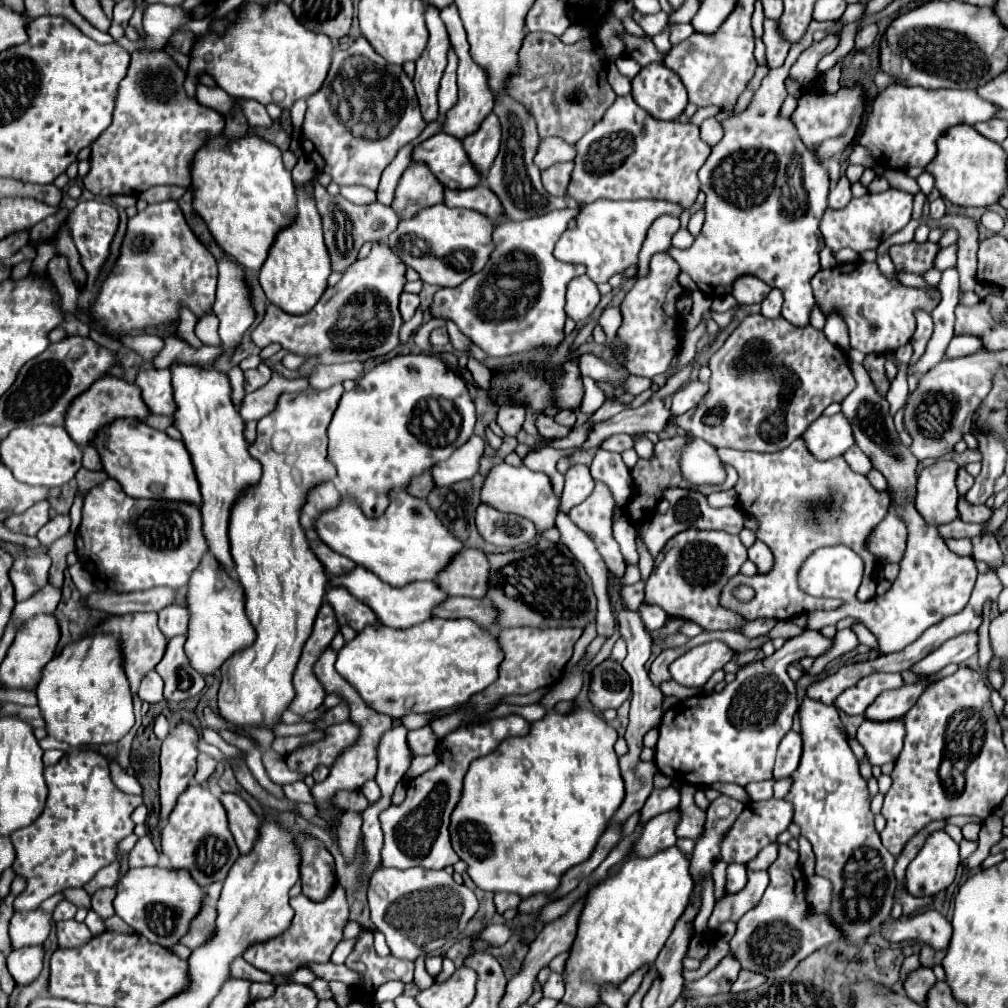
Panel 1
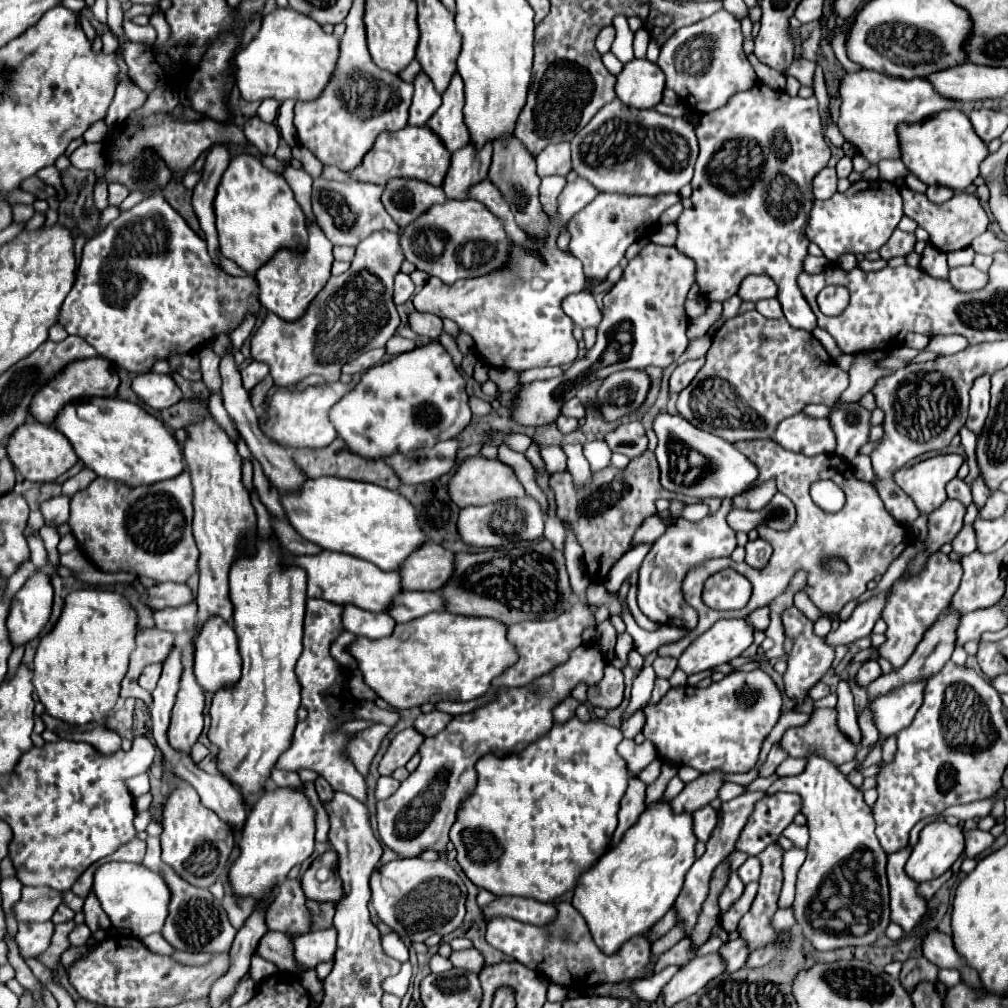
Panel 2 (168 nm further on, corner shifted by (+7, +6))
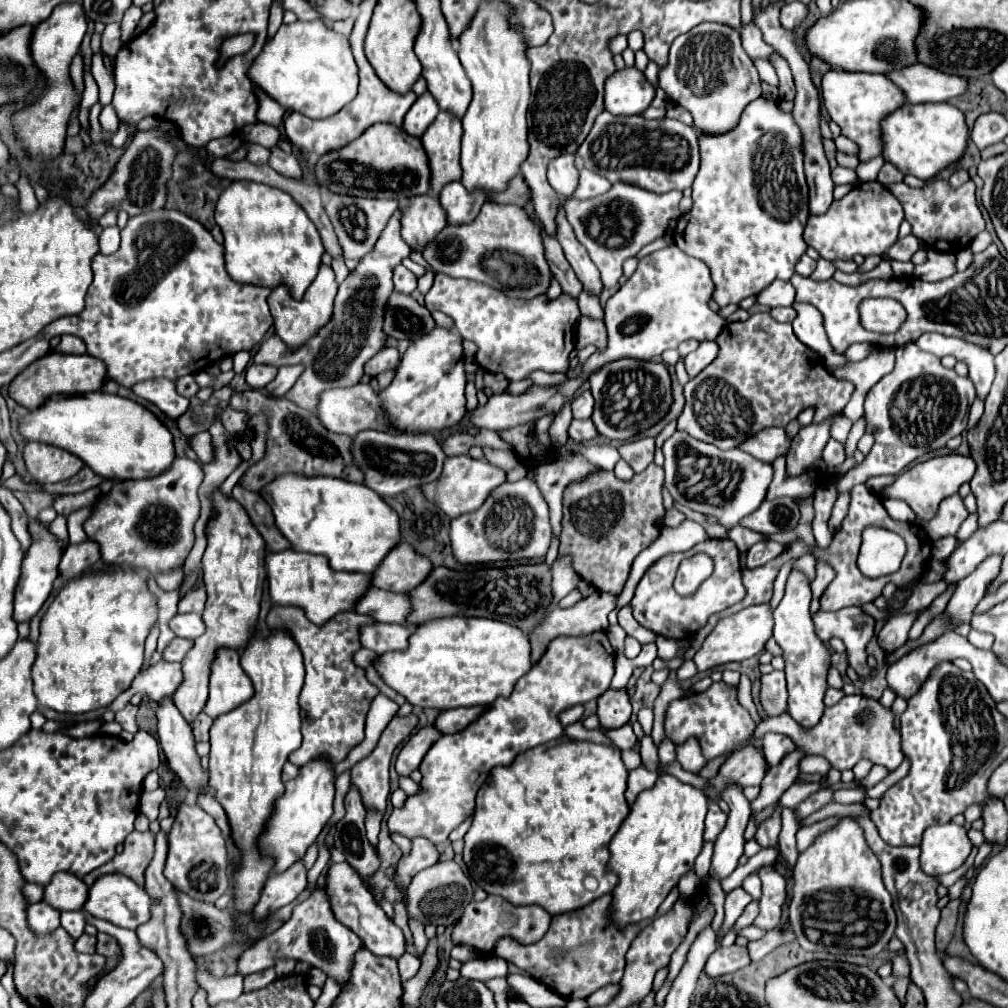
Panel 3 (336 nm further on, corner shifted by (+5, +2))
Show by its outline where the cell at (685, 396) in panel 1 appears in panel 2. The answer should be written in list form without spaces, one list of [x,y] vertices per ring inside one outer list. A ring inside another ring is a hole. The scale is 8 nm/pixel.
[[[697,358],[697,360],[687,360],[683,364],[679,364],[673,374],[671,374],[671,380],[669,380],[669,388],[671,388],[671,394],[677,394],[681,392],[693,378],[695,374],[701,370],[703,366],[703,360],[705,358]]]

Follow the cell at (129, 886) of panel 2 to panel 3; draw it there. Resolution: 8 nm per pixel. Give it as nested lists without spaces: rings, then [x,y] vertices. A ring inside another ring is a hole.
[[[103,874],[89,888],[89,898],[87,898],[83,910],[91,912],[97,918],[109,920],[115,926],[135,930],[139,924],[145,924],[147,920],[151,920],[151,904],[155,904],[155,900],[147,894],[145,886],[135,884],[125,874]]]

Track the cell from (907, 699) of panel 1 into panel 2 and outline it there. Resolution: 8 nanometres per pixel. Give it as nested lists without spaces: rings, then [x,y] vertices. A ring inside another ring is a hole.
[[[947,606],[943,612],[941,612],[941,616],[937,618],[937,622],[925,632],[925,636],[923,636],[923,640],[917,644],[917,650],[913,652],[913,656],[907,660],[907,664],[901,668],[901,670],[897,670],[897,672],[891,672],[891,674],[883,674],[881,678],[877,678],[873,684],[869,684],[869,688],[867,688],[867,694],[869,694],[869,698],[879,698],[881,694],[887,694],[889,690],[893,690],[893,688],[897,688],[897,686],[901,686],[901,684],[905,684],[905,682],[913,682],[913,680],[927,680],[929,676],[933,676],[933,674],[937,674],[943,666],[945,666],[945,662],[951,658],[951,654],[953,654],[953,650],[955,650],[955,640],[957,640],[957,624],[959,624],[959,614],[957,612],[953,612],[953,608],[951,606]]]

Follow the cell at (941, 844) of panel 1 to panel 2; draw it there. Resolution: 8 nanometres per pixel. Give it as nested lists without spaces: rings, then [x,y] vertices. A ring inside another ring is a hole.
[[[945,820],[931,822],[919,832],[919,842],[913,846],[905,872],[917,882],[933,880],[945,874],[963,850],[961,826],[951,826]]]

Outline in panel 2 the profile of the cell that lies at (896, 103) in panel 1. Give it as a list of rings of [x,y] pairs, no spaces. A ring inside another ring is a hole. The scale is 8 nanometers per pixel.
[[[859,70],[845,74],[839,80],[839,120],[837,126],[847,142],[851,142],[861,156],[865,156],[871,164],[877,164],[883,158],[901,158],[899,140],[897,140],[897,124],[899,122],[919,122],[929,114],[953,108],[953,102],[945,96],[937,94],[929,82],[923,78],[901,80],[889,78],[885,74],[873,70]]]

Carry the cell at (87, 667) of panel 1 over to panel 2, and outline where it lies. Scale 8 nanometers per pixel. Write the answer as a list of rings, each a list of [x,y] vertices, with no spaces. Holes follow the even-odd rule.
[[[75,590],[65,598],[63,612],[49,634],[45,634],[35,652],[33,686],[45,706],[47,714],[71,724],[87,724],[93,720],[105,720],[119,698],[119,684],[127,674],[129,658],[135,648],[139,616],[117,592],[111,590]]]

